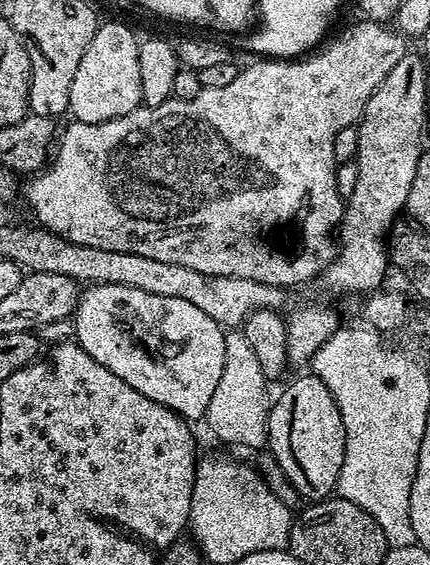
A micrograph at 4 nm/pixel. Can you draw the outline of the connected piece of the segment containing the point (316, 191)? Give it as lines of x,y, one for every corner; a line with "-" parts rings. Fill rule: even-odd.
368,18
362,24
353,24
346,32
341,32
333,41
318,47
312,54
296,59
258,59
255,63
242,67
237,77
228,86
211,90
202,88
201,93
190,100
170,98
154,108
144,106
131,114
111,118
107,122
88,124
73,120
65,129
60,129
55,140
55,151
51,159
40,172
32,177
29,189
24,189
23,196
29,199
33,212
37,215
36,223
56,236
67,238
83,246
95,246
99,250
115,250
143,254
143,258
155,258
158,262
175,262
179,266
188,266
199,270
199,274
216,276
234,276
247,278
255,282
270,284
276,288
292,290
296,284
305,284
320,277
321,271
331,263
335,255
335,233
341,223
341,214
345,211
346,201
337,193
336,172
339,163
335,156
335,136
344,127
354,126
365,112
371,94
391,74
391,66
407,55
405,40
384,23

